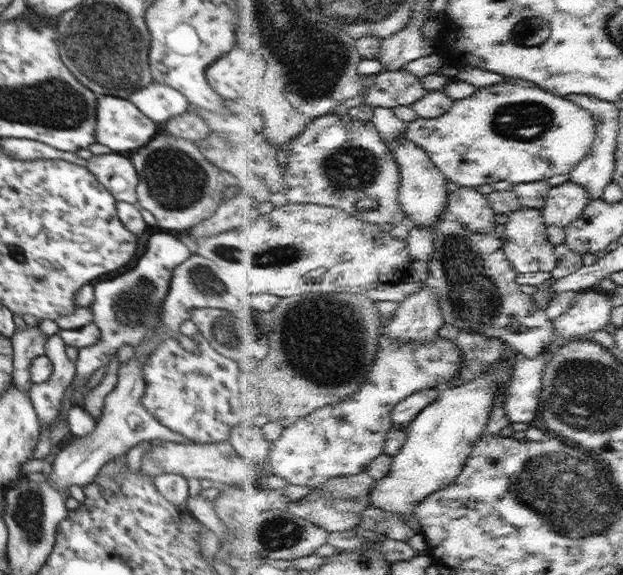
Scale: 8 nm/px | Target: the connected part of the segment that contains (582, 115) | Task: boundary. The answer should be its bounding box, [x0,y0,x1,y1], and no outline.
[405,81,598,187]

